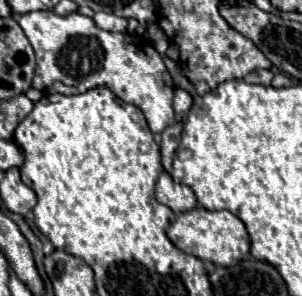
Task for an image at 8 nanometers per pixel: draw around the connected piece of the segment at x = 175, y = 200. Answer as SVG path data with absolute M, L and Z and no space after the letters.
M162 172L156 182L156 198L162 204L166 204L174 214L188 212L188 210L196 208L196 204L198 204L194 192L184 184L172 182L172 178L166 172Z

